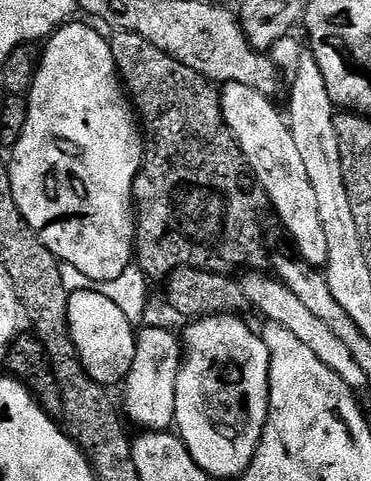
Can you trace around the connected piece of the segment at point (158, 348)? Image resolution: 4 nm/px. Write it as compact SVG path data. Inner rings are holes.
M147 329L138 334L136 355L125 378L127 398L121 401L125 417L143 431L167 431L175 425L175 402L179 388L179 370L185 361L185 349L167 329Z

